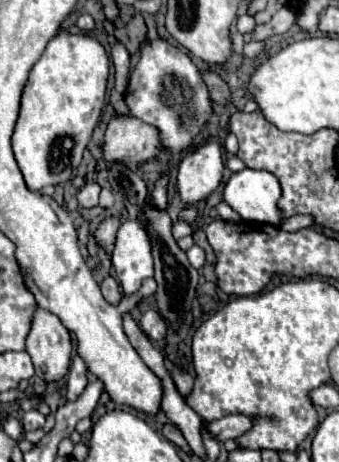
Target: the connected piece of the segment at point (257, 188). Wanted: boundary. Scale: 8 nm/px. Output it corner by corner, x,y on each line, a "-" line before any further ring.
244,169
234,173
224,189
224,201
246,221
280,225
286,221
278,211
282,187
268,171

